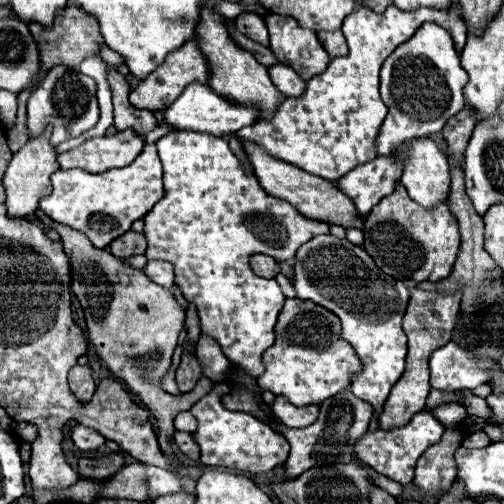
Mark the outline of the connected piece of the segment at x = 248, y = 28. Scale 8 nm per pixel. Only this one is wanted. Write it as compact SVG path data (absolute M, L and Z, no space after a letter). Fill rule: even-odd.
M240 14L236 18L236 28L248 36L250 40L262 44L262 46L268 46L268 30L266 30L266 24L264 20L258 16L258 14Z

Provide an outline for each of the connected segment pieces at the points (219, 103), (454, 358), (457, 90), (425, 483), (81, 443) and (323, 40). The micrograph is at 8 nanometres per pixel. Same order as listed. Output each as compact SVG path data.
M190 84L186 90L164 110L164 124L176 130L194 130L194 132L208 132L214 136L230 136L250 126L258 120L256 108L230 104L230 100L222 100L208 84Z
M454 342L430 354L430 386L436 390L476 388L490 380L486 368L498 368L494 362L476 358Z
M432 22L422 24L416 34L400 44L382 64L380 96L388 106L388 116L376 138L376 154L388 156L408 138L440 132L448 118L464 108L462 88L466 82L468 74L460 66L450 32L434 26Z
M446 428L442 440L420 456L416 464L414 484L434 496L446 492L456 480L454 450L460 446L460 442L462 442L462 434L458 430Z
M76 424L72 428L72 440L80 450L96 450L106 442L106 438L102 434L98 434L96 430L82 426L82 424Z
M334 30L334 32L318 32L318 40L324 46L324 50L330 54L330 58L346 56L348 54L346 38L344 38L344 34L340 30Z

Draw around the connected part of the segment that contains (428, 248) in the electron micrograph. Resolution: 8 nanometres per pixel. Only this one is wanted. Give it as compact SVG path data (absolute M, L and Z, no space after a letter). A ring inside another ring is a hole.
M396 182L394 192L384 196L364 218L362 232L364 248L374 258L376 266L388 276L404 282L444 280L452 272L460 248L460 230L450 208L446 204L422 208L408 196L400 182Z

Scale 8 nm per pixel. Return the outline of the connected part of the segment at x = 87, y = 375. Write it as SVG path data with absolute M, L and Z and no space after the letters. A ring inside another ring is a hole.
M76 364L70 374L68 374L68 382L70 382L70 390L74 392L74 396L86 404L92 400L94 392L96 392L96 384L92 378L92 370L88 366L80 366Z

